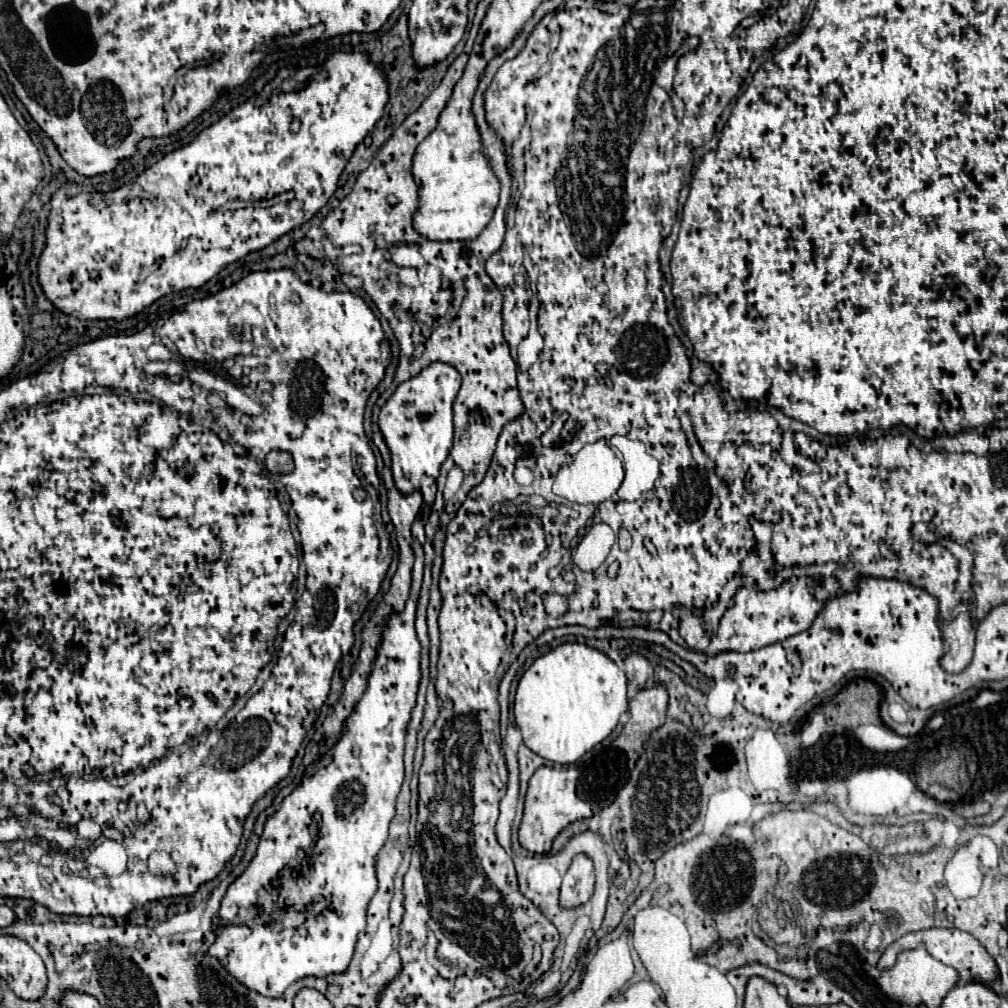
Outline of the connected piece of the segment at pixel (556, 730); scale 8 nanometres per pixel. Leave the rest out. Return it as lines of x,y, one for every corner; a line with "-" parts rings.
563,643
533,661
519,681
513,709
523,743
543,759
561,765
575,763
601,743
625,711
625,673
605,653
581,643

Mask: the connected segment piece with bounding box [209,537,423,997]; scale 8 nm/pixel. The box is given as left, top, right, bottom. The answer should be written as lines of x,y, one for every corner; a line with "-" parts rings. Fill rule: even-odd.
415,537
411,595
405,611
391,615
387,621
375,667
367,679
367,689
353,715
345,721
339,743
307,769
301,787
285,797
279,811
267,819
257,855
249,863
247,871
233,881
221,901
221,925
237,929
219,929
217,941
209,947
209,955
217,957
221,965
247,989
265,997
281,997
293,981
309,975
325,977
329,973
345,971
351,961
357,935
365,927
365,909
377,891
375,857
387,841
387,829
395,815
395,799
405,777
405,733
421,679
421,645
415,633
415,607
421,579
423,545
-
317,813
321,815
321,823
315,851
317,861
311,861
311,877
281,877
281,899
289,909
303,909
319,897
325,897
331,901
331,907
313,919
305,919
305,925
297,929
273,931
267,925
239,925
239,909
257,907
257,891
267,885
267,881
281,875
285,863
291,861
299,849
309,847
309,825

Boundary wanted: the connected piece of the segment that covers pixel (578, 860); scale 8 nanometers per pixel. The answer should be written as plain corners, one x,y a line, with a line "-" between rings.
579,853
573,857
573,863
569,865
563,877
561,905
563,907
583,905
593,895
593,887
595,887
593,861
585,853

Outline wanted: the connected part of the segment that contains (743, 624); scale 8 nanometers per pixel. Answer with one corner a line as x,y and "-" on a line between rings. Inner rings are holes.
791,577
781,587
771,591
757,591
755,587
741,587
729,603
729,609
719,621
719,635
711,637
705,655
723,651
755,651
773,641
783,641
797,635
813,623
821,603
813,601
813,579
811,577

